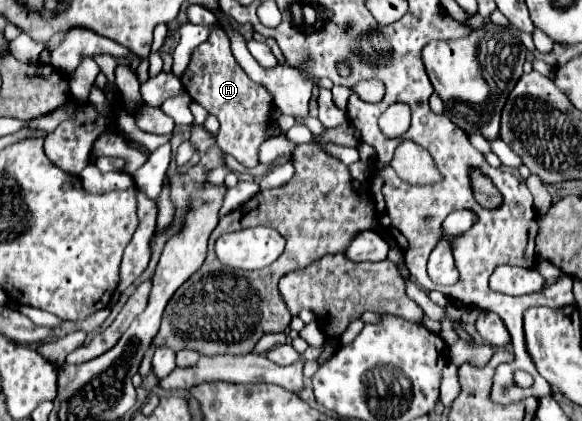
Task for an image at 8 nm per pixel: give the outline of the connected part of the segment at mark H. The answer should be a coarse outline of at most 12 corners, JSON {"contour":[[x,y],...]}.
{"contour":[[215,28],[191,52],[185,92],[247,168],[271,124],[273,98],[237,64]]}

